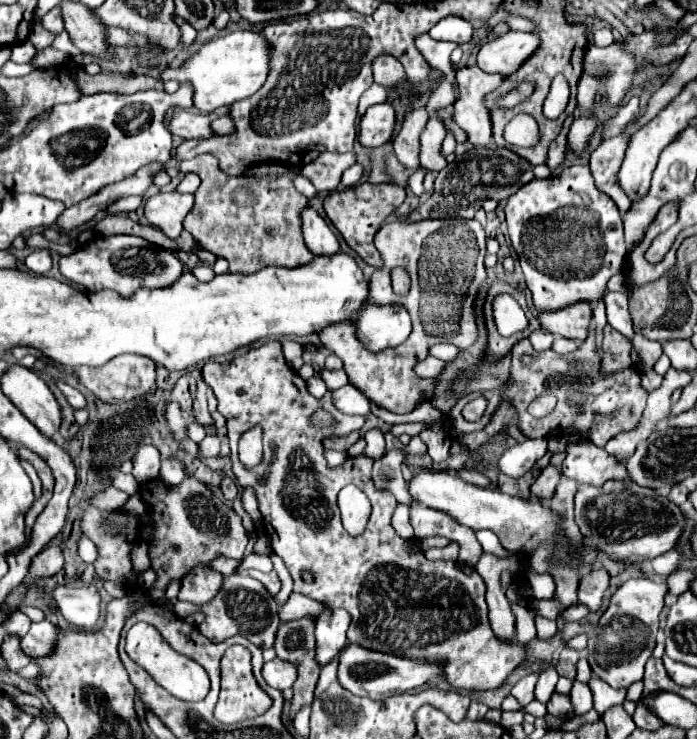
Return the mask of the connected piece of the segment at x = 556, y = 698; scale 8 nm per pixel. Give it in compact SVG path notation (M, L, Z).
M553 694L551 700L547 702L547 710L549 714L557 716L557 718L563 718L563 720L569 720L573 718L573 706L571 706L571 700L569 696L561 696L561 694Z

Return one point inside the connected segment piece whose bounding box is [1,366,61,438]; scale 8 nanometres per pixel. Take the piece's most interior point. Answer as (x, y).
(22, 386)

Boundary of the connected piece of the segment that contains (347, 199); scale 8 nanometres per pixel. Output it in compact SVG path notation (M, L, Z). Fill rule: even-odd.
M363 182L339 192L331 192L323 200L323 208L327 218L333 222L333 226L341 232L345 242L371 266L381 268L381 256L377 248L373 246L373 236L377 234L379 226L397 210L397 206L405 200L405 188L397 184L371 184Z

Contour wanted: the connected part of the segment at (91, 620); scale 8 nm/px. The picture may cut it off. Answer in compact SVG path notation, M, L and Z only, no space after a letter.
M57 586L55 602L67 624L73 628L91 630L101 616L101 596L97 588L91 586Z

